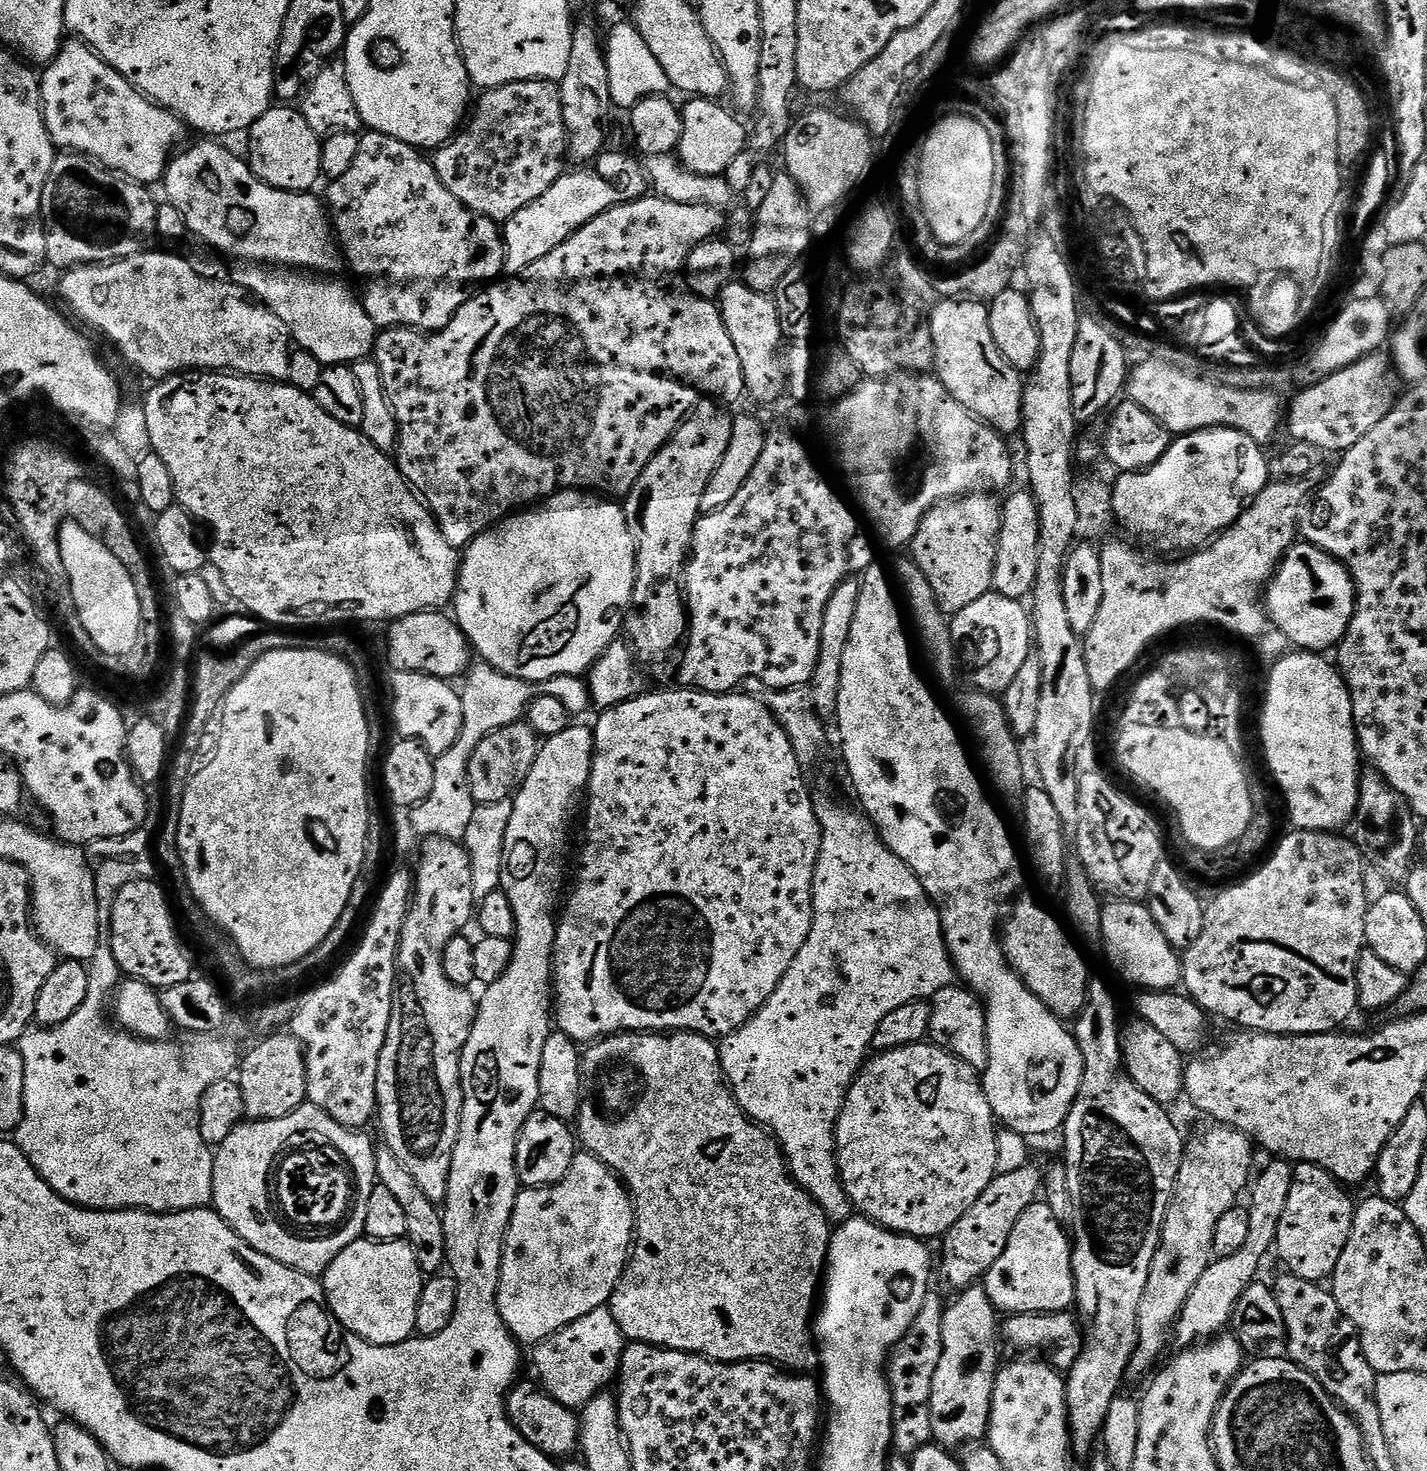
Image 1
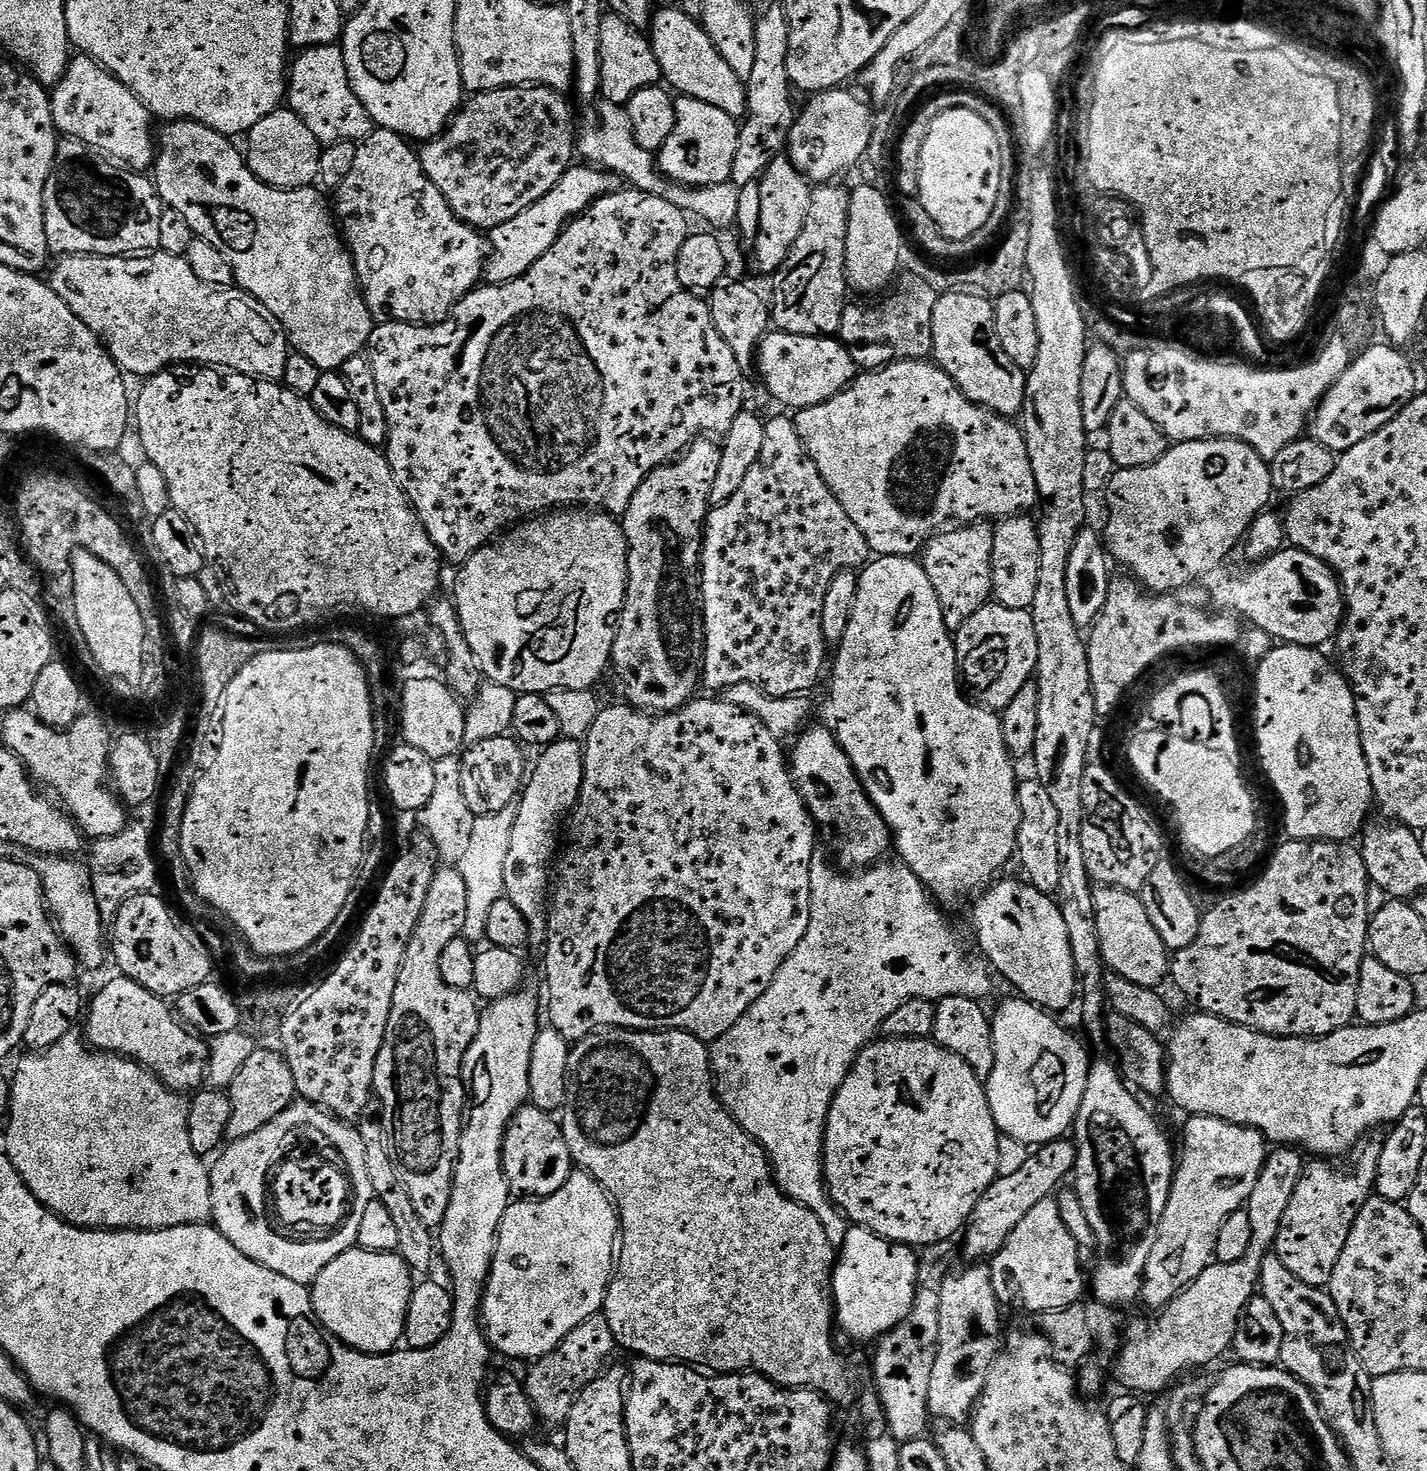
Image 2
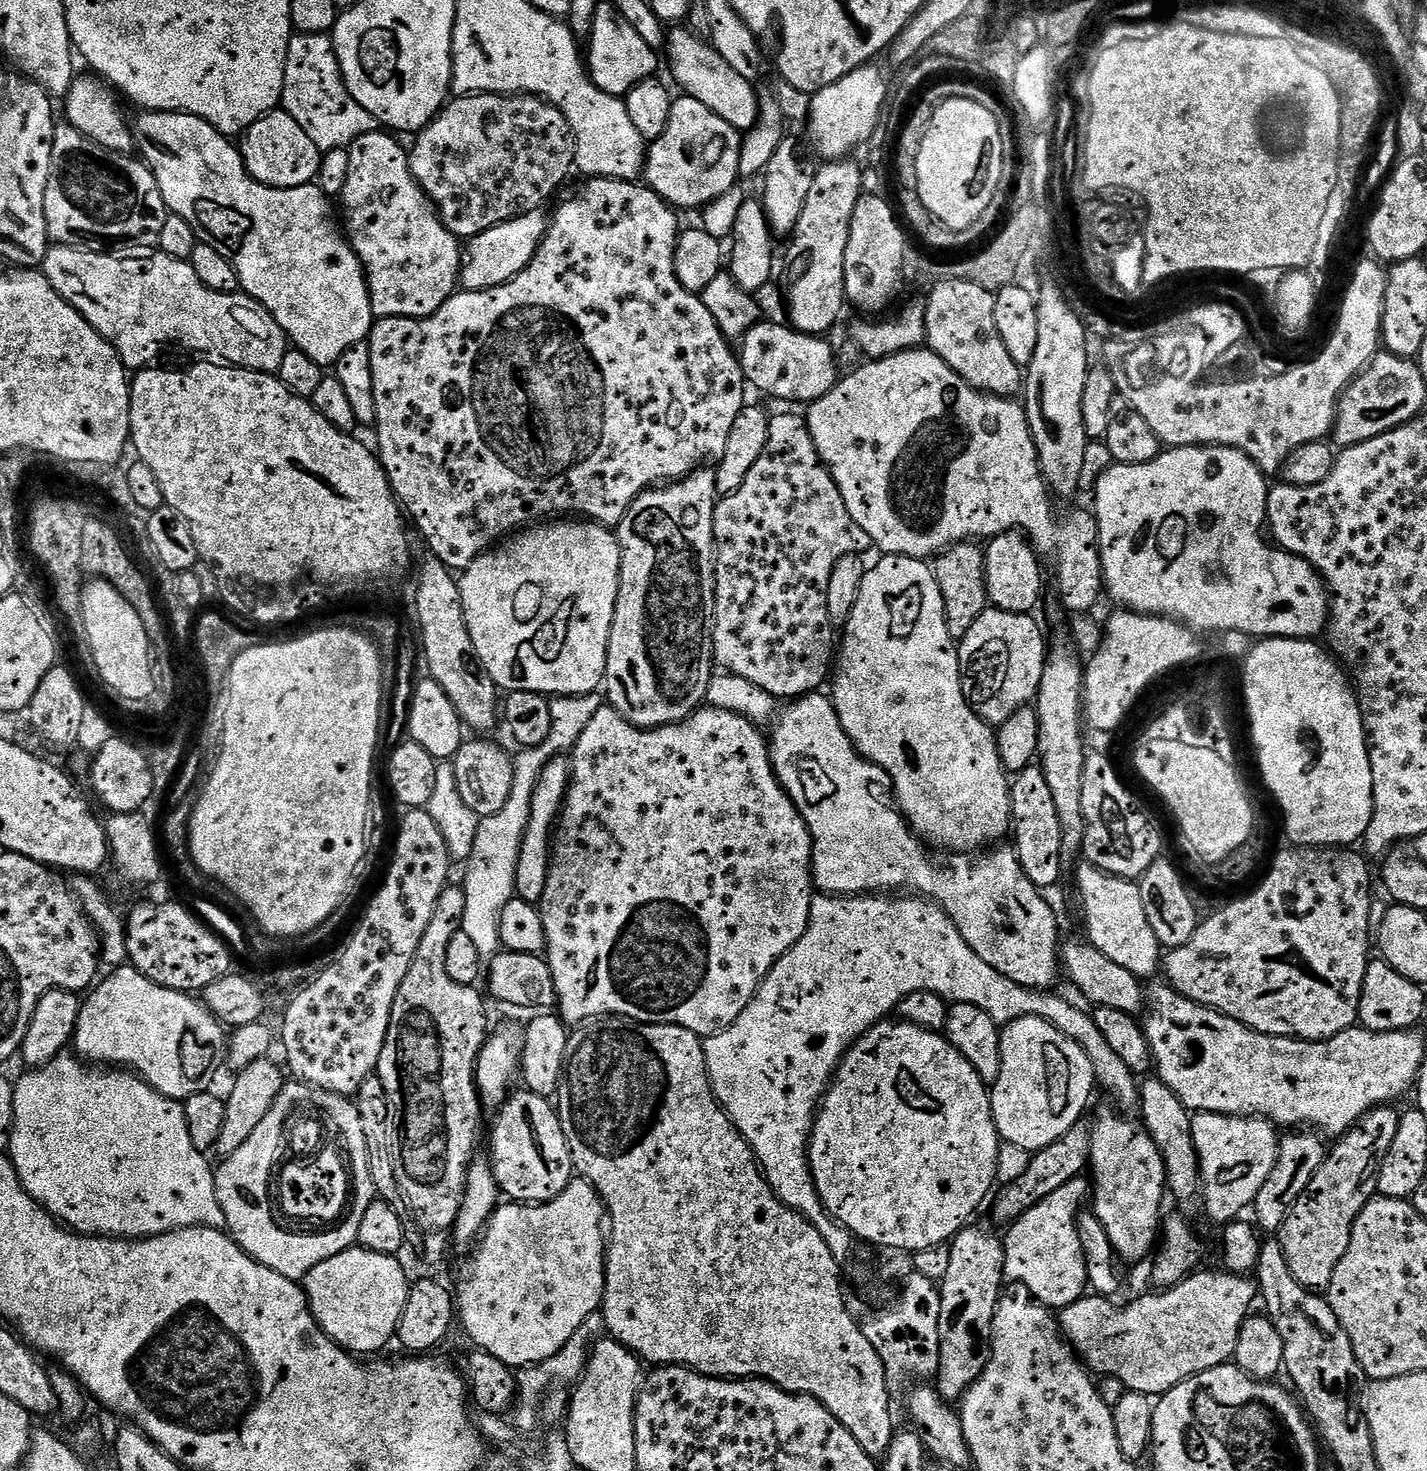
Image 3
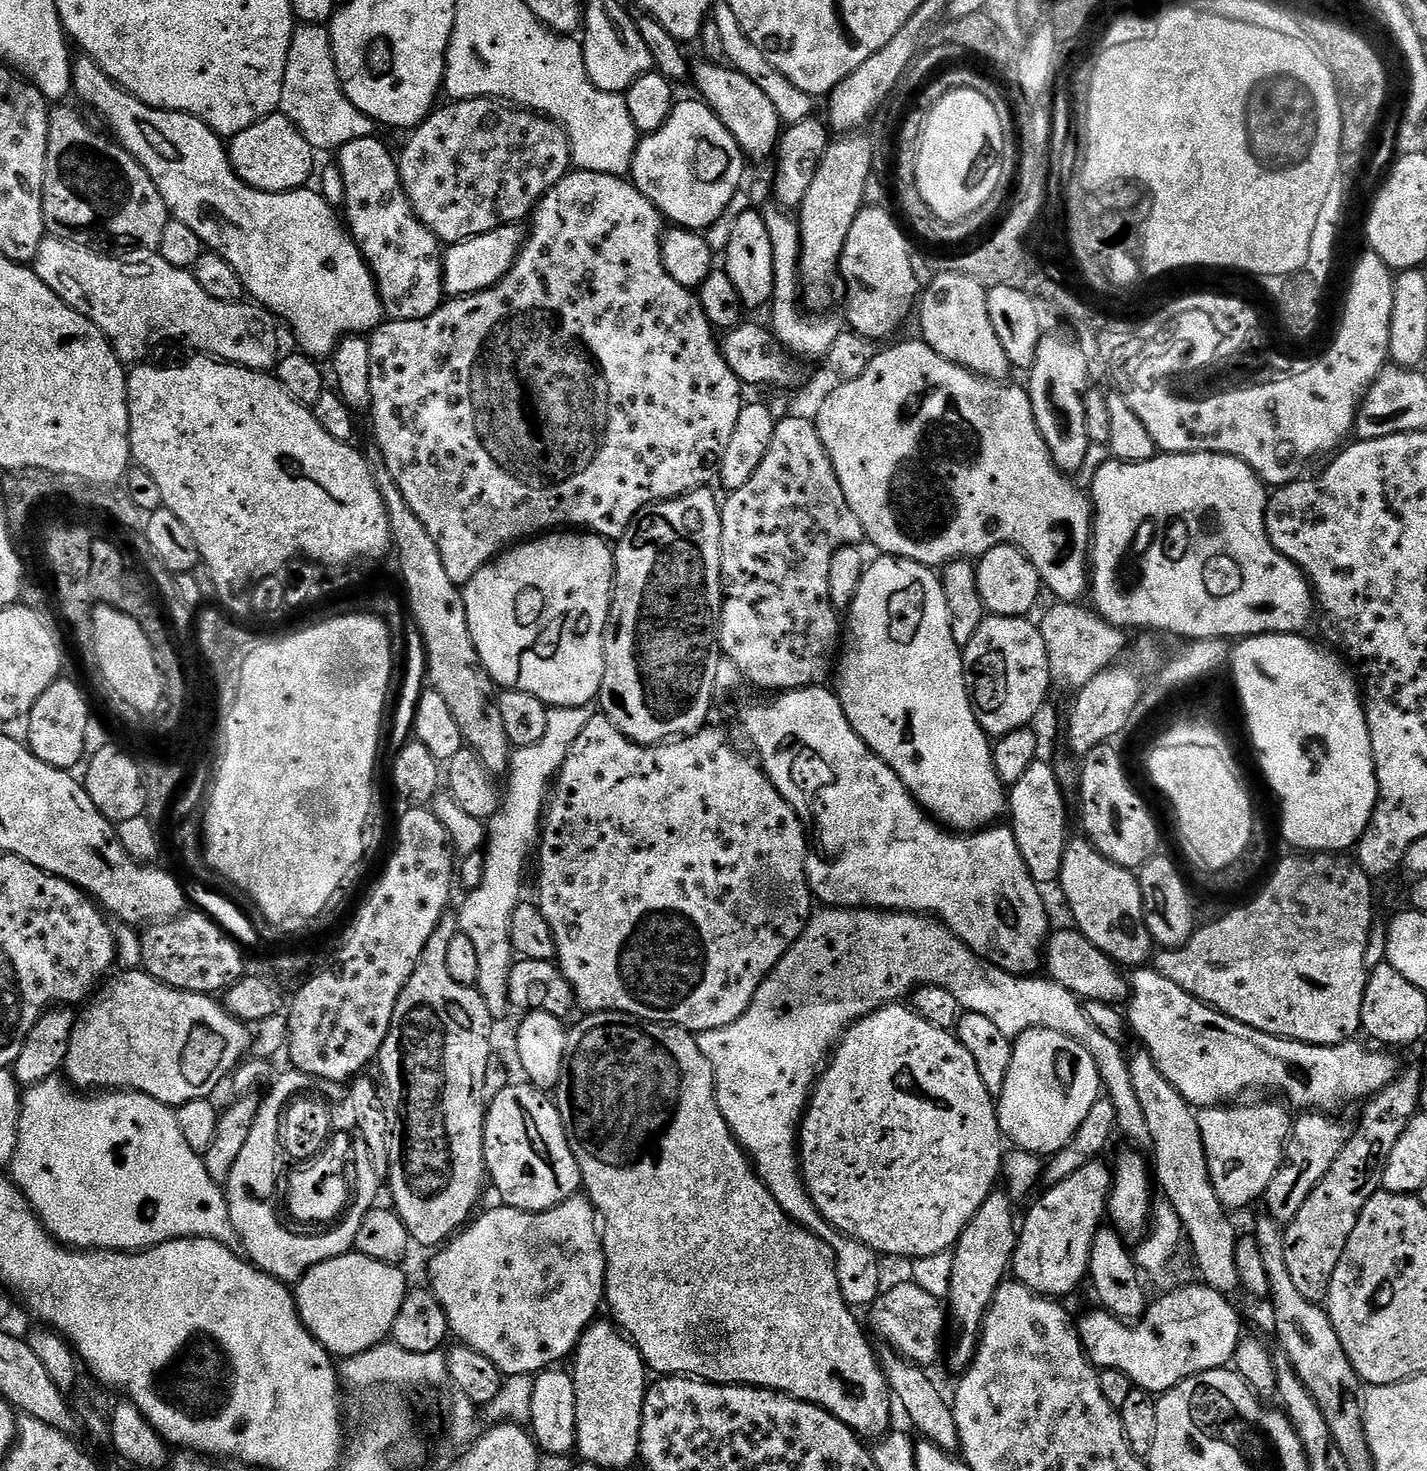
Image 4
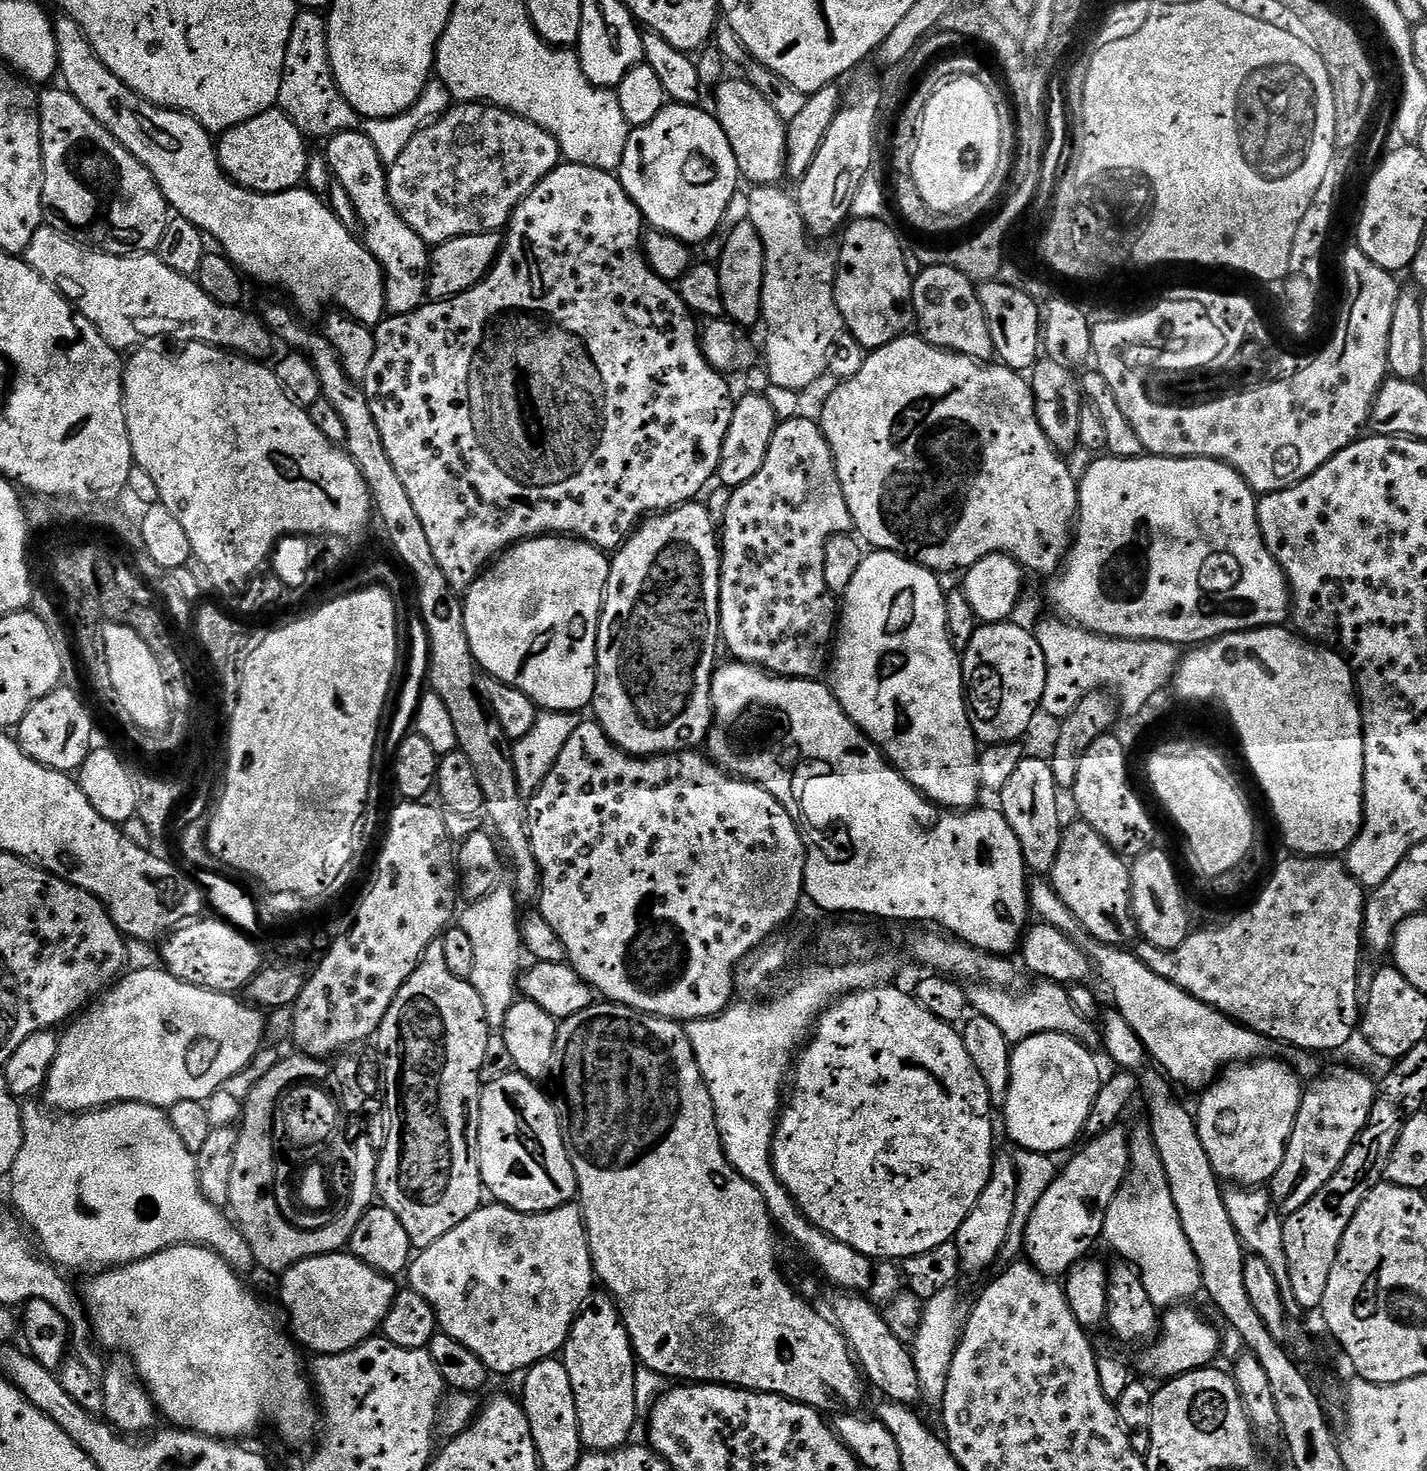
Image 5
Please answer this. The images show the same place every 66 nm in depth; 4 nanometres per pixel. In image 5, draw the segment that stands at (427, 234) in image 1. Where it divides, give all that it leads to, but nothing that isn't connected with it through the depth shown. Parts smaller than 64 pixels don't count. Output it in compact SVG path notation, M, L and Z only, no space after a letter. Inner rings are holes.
M363 130L340 132L327 141L326 159L335 183L341 184L358 210L362 243L384 271L384 303L393 316L405 316L421 307L428 296L430 248L394 210L388 193L386 165Z

